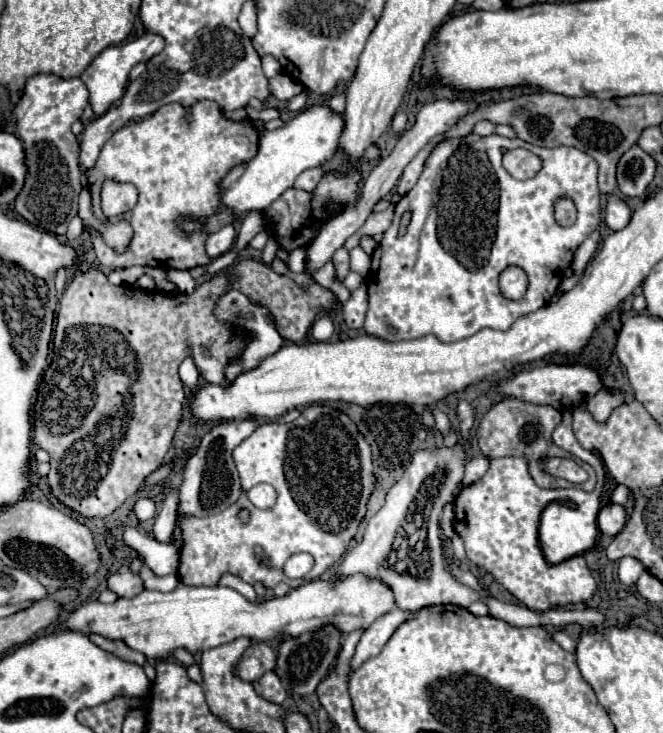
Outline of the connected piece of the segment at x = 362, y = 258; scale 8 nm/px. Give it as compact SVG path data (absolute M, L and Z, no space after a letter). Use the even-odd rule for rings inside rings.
M355 246L349 254L351 254L351 272L357 272L365 278L371 268L371 256L367 252L363 252L361 246Z

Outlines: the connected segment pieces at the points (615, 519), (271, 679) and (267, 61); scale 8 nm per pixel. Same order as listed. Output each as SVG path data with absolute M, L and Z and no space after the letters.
M607 504L599 510L597 526L603 536L617 536L625 526L625 510L617 504Z
M265 672L257 682L253 682L253 686L261 698L275 702L275 704L283 704L285 696L287 696L287 690L283 688L281 678L275 672Z
M265 56L265 58L261 58L261 62L263 62L263 72L265 72L267 78L273 78L273 76L277 76L281 72L279 62L273 56Z

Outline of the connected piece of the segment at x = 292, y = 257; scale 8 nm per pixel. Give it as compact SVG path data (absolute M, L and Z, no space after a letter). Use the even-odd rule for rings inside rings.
M297 248L295 252L289 254L287 268L289 270L303 270L303 260L305 260L305 250L303 248Z

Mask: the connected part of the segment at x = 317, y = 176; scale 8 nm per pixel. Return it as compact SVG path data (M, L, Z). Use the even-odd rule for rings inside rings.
M317 166L317 168L309 168L305 172L301 172L295 180L295 188L301 188L301 190L313 190L317 186L317 182L321 180L323 176L323 170Z

